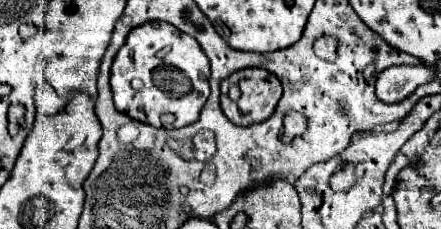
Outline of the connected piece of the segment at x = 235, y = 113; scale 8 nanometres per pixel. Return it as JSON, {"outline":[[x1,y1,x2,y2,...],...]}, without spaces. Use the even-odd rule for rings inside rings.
{"outline":[[261,68,239,70,221,82,223,114,237,126,251,126,267,120,273,114,279,98,279,80],[231,84,235,84,241,92,237,100,231,100,227,96]]}

